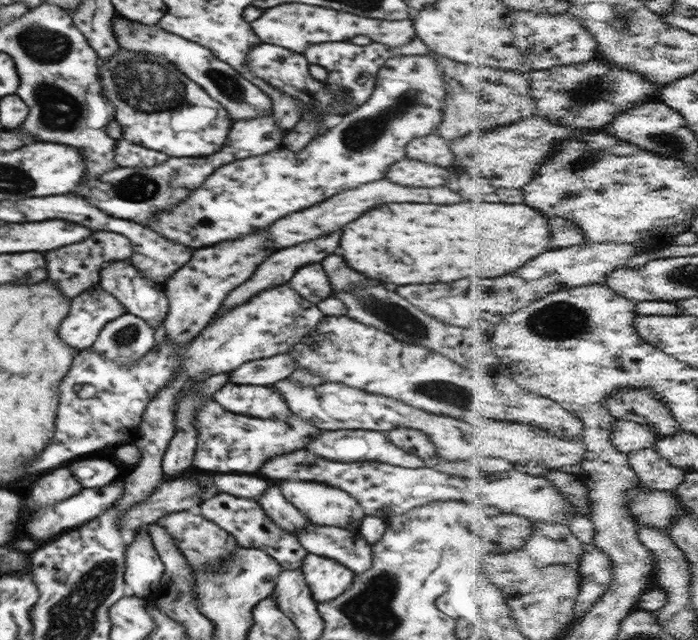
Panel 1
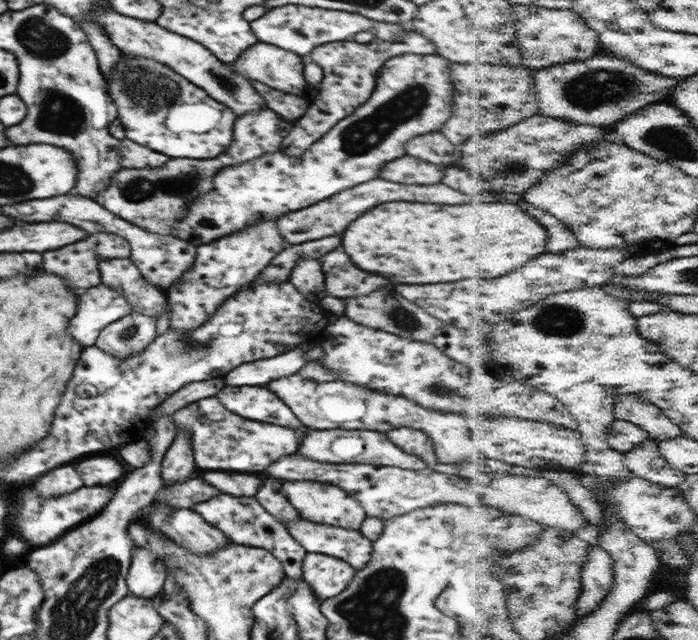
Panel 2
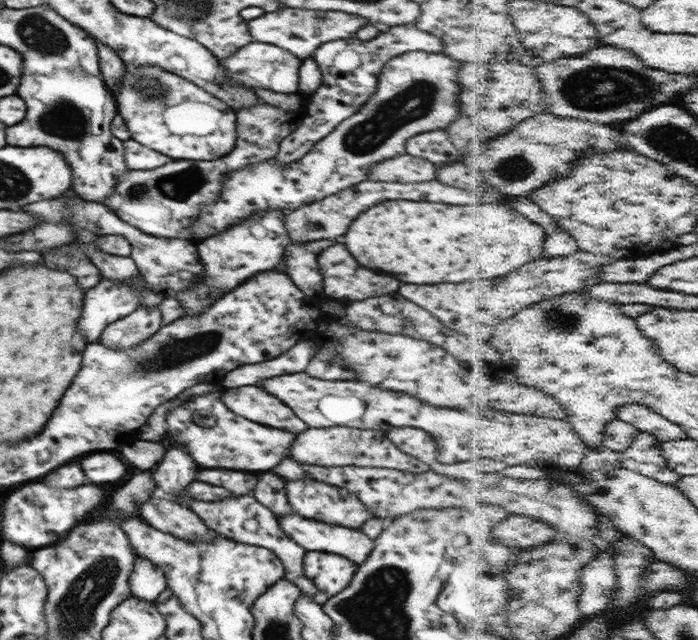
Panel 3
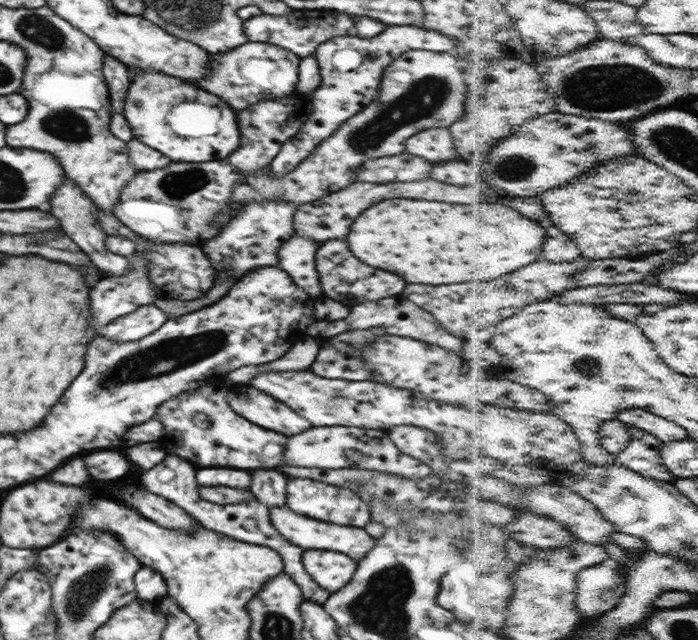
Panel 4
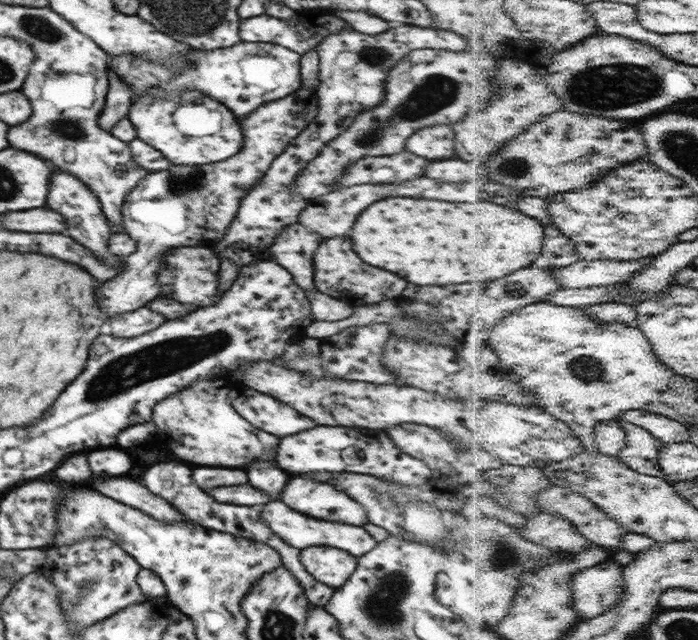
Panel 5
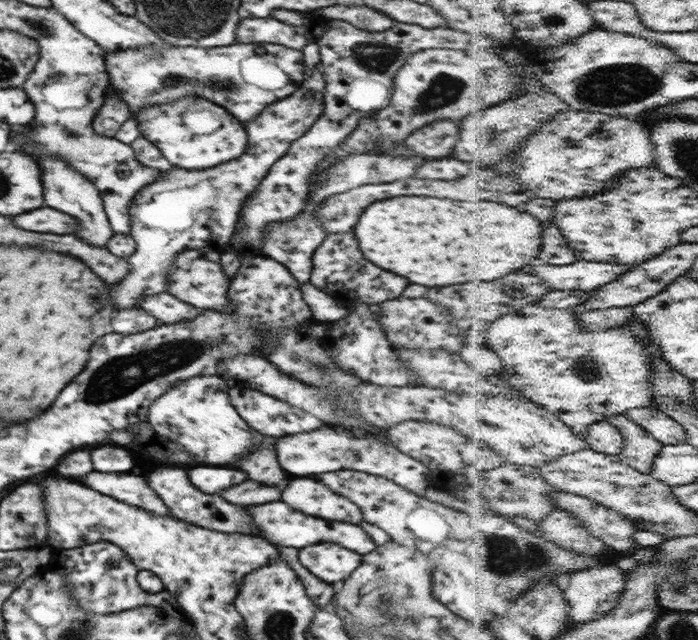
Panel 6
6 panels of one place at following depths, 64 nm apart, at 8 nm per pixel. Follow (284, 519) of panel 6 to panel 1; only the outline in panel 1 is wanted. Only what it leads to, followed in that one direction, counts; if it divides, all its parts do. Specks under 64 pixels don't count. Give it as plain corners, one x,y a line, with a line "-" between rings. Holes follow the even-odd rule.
311,523
294,534
310,554
336,560
355,574
362,574
372,566
371,544
358,531

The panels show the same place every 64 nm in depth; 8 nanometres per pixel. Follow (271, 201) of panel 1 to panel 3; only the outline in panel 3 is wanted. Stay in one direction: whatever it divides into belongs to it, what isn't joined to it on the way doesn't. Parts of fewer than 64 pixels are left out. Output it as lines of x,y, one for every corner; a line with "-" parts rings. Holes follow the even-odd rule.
418,50
390,59
379,74
376,92
361,106
362,110
358,109
338,124
301,159
280,166
276,158
269,158
258,164
250,164
250,168
230,172
224,180
222,196
210,204
210,208
202,208
202,216
198,216
198,222
194,224
191,241
196,244
198,240
203,241
224,232
256,211
294,211
346,190
358,182
364,182
372,164
406,154
404,144
408,138
447,128
458,116
461,91
458,66
462,63
444,53

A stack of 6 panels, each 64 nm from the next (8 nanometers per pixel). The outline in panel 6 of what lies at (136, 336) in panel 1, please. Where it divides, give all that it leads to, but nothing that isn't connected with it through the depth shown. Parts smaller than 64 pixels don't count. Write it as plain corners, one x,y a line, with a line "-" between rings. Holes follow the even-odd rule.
137,306
119,310
112,317
110,332
118,335
134,335
155,328
159,325
155,316

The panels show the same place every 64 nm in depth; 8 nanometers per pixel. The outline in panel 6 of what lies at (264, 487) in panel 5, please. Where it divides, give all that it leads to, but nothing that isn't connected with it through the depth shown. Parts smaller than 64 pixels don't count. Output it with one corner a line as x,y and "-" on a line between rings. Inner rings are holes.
264,444
262,448
242,456
236,466
244,470
250,480
256,480
264,486
280,486
280,482
286,478
284,470
276,460
274,444

